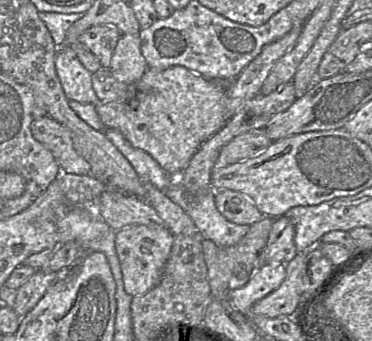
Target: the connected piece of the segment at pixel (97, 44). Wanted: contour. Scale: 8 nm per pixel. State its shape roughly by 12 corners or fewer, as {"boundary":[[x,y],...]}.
{"boundary":[[96,25],[78,42],[97,57],[101,68],[110,67],[122,33]]}

